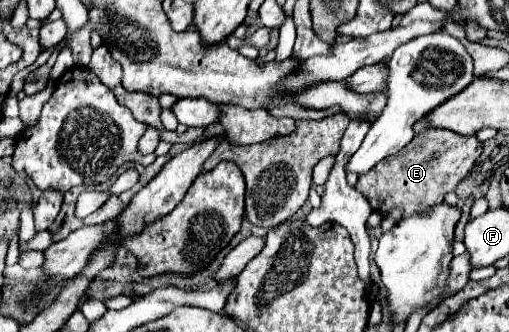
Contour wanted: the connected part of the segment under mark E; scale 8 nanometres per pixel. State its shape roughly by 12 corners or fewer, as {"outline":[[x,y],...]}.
{"outline":[[429,128],[361,174],[373,210],[443,202],[471,174],[477,136]]}

